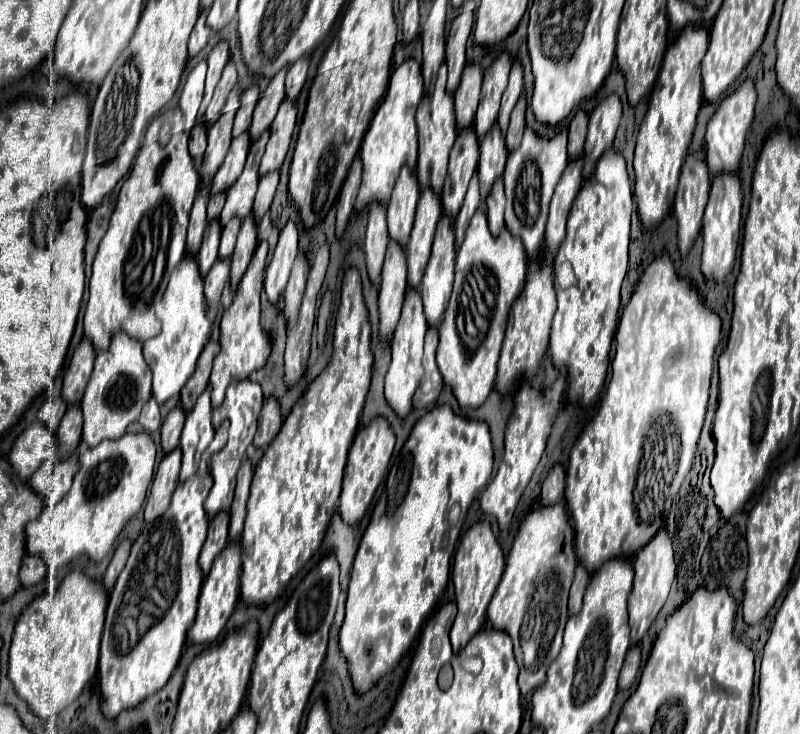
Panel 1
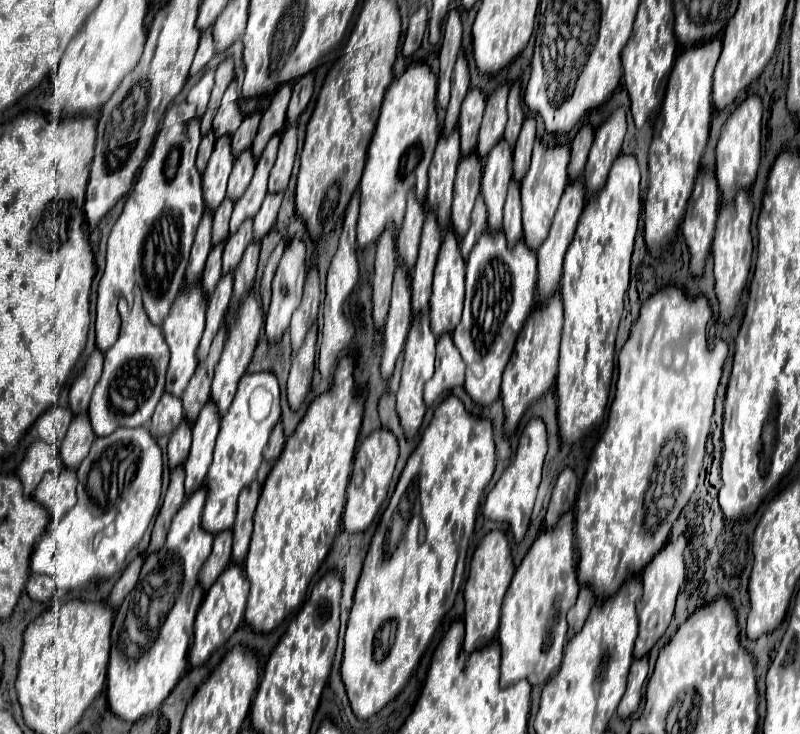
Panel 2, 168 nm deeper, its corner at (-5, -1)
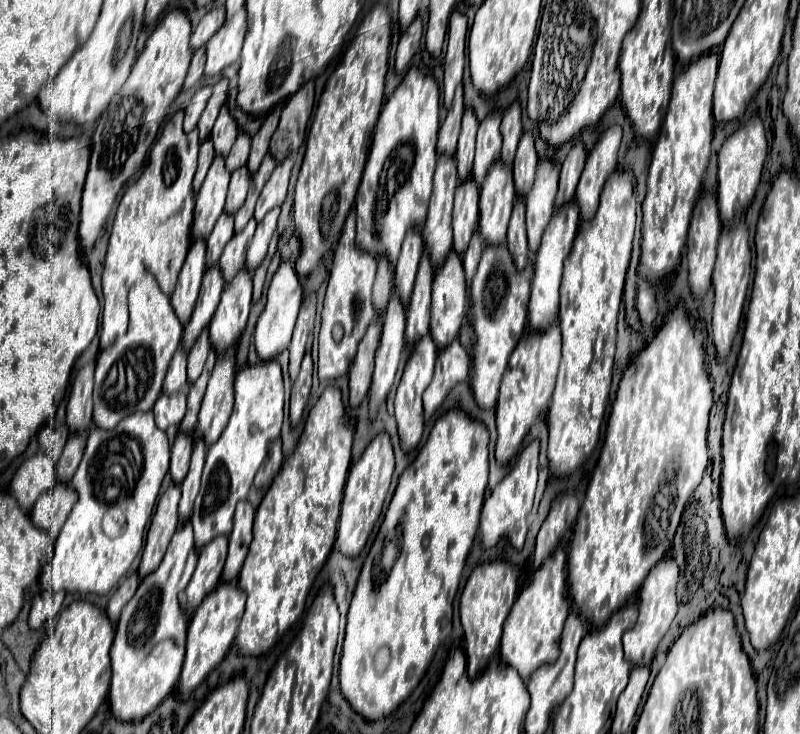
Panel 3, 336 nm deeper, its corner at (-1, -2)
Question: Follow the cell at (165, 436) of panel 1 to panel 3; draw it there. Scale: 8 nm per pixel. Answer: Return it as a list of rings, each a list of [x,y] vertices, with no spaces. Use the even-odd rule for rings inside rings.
[[[178,433],[176,441],[172,445],[172,459],[170,459],[170,475],[172,475],[174,483],[182,483],[184,477],[186,477],[186,473],[188,473],[192,445],[194,445],[192,435]]]

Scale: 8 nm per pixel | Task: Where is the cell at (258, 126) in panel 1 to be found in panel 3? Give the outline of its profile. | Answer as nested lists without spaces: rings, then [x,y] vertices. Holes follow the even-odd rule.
[[[276,105],[272,109],[272,113],[266,117],[266,121],[262,123],[260,131],[252,137],[252,151],[250,151],[250,159],[248,159],[248,171],[254,175],[256,169],[260,167],[264,155],[268,153],[268,145],[270,145],[270,139],[276,131],[276,125],[278,125],[278,119],[280,119],[280,105]]]

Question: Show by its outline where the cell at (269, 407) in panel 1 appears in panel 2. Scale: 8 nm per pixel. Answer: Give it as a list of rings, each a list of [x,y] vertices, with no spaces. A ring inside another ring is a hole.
[[[276,424],[276,428],[272,430],[272,436],[268,440],[268,448],[264,448],[264,458],[268,462],[276,462],[276,458],[280,456],[282,448],[284,448],[284,442],[286,442],[286,438],[282,432],[282,424]]]

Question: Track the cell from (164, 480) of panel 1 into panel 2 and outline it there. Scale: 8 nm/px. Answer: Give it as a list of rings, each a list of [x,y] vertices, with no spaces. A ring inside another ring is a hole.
[[[176,466],[172,470],[172,474],[170,474],[170,484],[168,484],[168,490],[164,494],[160,512],[158,512],[156,522],[154,522],[154,530],[152,530],[152,540],[150,540],[148,552],[158,550],[164,544],[166,530],[170,526],[170,520],[178,512],[178,508],[182,506],[184,496],[186,496],[186,492],[184,492],[184,468],[182,466]]]

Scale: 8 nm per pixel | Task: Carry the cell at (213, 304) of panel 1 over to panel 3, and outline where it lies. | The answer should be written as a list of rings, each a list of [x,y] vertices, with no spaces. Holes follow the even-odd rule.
[[[208,329],[202,331],[202,335],[198,337],[196,345],[192,347],[192,351],[188,353],[188,385],[192,385],[192,381],[196,381],[202,373],[206,355],[210,349],[210,339],[208,339]]]

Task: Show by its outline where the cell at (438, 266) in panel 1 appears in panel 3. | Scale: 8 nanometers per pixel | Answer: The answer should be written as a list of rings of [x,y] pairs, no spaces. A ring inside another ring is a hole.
[[[452,251],[446,259],[446,263],[434,273],[434,283],[432,283],[432,323],[430,323],[430,335],[436,343],[438,349],[444,349],[444,345],[450,345],[464,323],[468,309],[468,293],[466,293],[466,281],[464,281],[464,267],[462,267],[462,257]]]

